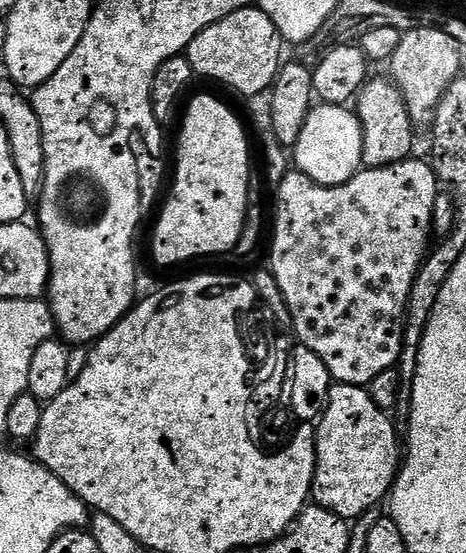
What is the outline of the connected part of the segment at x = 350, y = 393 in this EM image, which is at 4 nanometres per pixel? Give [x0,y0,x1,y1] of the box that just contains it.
[311,384,401,520]

